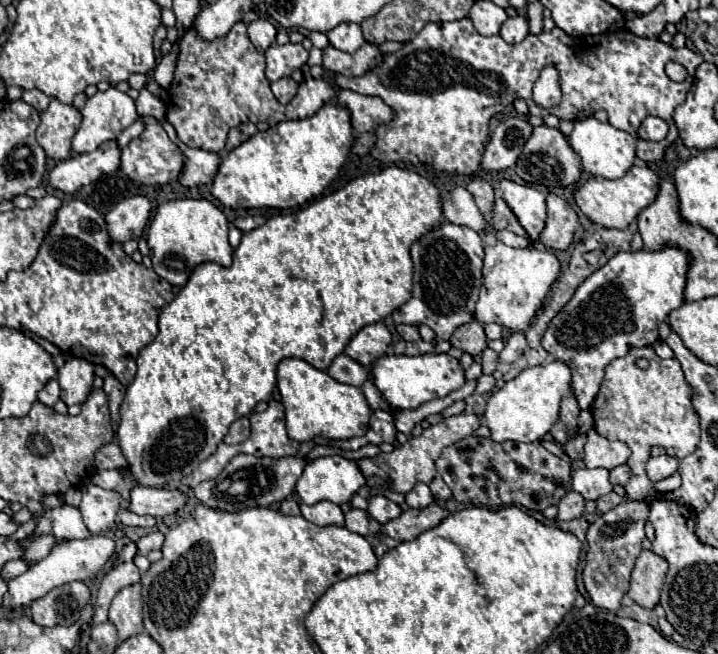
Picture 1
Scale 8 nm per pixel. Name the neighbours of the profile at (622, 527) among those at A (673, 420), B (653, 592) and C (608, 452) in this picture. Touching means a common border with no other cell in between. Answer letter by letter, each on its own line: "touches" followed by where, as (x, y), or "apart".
A: touches (636, 500)
B: touches (632, 569)
C: apart

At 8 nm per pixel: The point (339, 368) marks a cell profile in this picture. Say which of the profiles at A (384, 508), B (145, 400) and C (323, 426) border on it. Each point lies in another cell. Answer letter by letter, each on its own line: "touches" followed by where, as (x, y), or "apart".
A: apart
B: touches (332, 360)
C: touches (342, 382)

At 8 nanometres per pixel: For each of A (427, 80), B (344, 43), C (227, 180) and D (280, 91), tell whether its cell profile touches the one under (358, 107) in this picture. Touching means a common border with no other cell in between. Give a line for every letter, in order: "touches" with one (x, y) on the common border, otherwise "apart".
A: touches (372, 96)
B: apart
C: touches (348, 112)
D: apart

